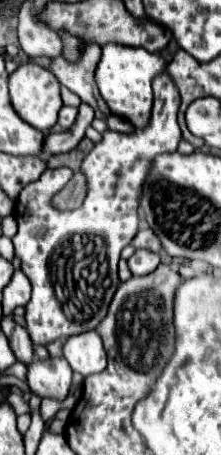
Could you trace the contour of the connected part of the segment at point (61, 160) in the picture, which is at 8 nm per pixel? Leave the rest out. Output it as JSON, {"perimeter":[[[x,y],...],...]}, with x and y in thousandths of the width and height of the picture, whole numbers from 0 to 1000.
{"perimeter":[[[371,305],[362,310],[362,319],[335,327],[335,332],[317,332],[317,336],[290,336],[290,341],[244,341],[244,345],[226,345],[217,349],[217,367],[226,371],[244,371],[244,367],[317,367],[317,371],[353,371],[353,363],[371,358],[371,349],[380,349],[380,341],[416,327],[416,310],[407,305]]]}

